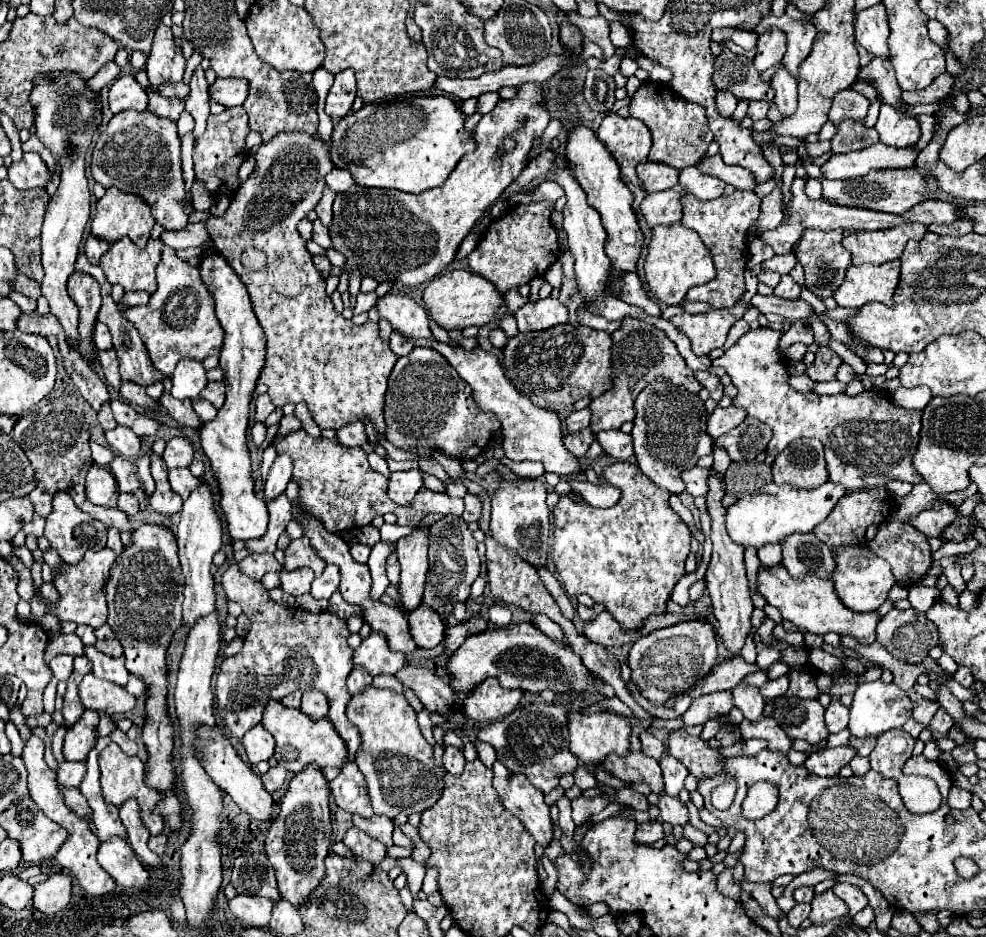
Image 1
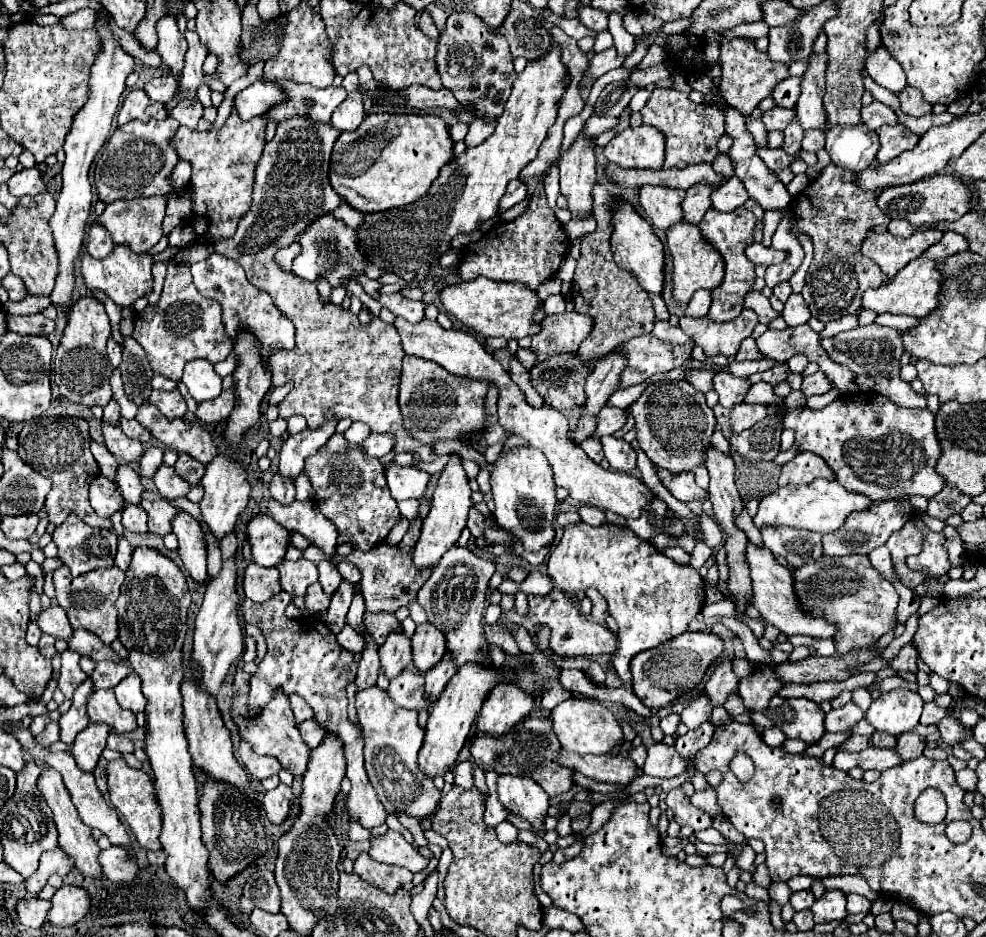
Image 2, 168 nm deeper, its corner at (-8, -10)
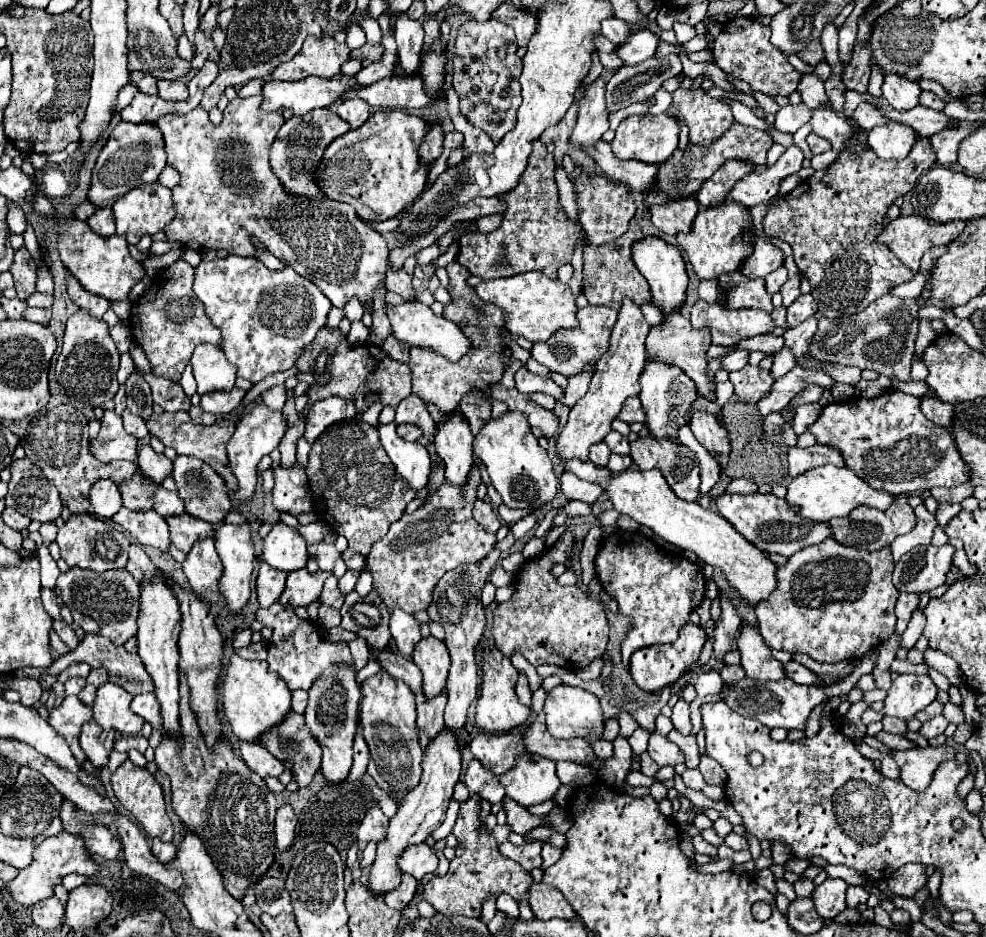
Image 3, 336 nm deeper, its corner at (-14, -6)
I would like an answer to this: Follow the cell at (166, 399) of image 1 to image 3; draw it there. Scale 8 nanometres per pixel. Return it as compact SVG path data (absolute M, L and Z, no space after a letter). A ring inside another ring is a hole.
M144 372L146 382L152 388L152 398L158 406L162 406L166 412L178 412L178 410L190 410L190 398L184 394L182 386L178 382L162 380L154 374Z

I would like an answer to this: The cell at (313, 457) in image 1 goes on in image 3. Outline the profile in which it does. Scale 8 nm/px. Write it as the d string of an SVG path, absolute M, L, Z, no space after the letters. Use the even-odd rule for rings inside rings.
M362 420L338 422L330 426L314 444L306 466L312 498L318 516L340 536L346 536L348 546L362 556L370 546L384 538L390 524L396 522L406 504L416 492L396 474L386 450L382 450L376 426Z

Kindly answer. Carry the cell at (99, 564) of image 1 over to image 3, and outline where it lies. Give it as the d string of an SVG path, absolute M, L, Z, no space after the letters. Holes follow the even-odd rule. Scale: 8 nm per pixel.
M74 566L68 572L58 576L56 586L60 588L62 602L72 610L74 622L80 624L84 632L106 636L116 646L122 646L128 638L136 634L140 588L138 588L138 582L128 574L128 570L122 568L122 570L108 570L98 574L98 572Z

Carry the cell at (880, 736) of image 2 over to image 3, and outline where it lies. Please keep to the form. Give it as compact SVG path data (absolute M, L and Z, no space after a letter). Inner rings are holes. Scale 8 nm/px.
M882 718L882 724L884 724L884 730L890 732L890 734L904 734L908 730L906 722L904 720L898 720L898 718Z

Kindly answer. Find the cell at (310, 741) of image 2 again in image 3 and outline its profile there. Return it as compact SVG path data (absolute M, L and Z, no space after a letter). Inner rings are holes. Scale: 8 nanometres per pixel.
M290 714L278 728L262 736L262 746L280 762L290 762L298 786L308 786L320 768L320 746L310 734L302 714Z

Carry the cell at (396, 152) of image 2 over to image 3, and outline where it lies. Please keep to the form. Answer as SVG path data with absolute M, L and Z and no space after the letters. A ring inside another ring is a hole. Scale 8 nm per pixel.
M400 108L374 112L364 126L348 130L326 148L316 170L326 198L354 206L362 220L388 220L400 214L426 188L430 166L418 154L426 130L430 122Z

